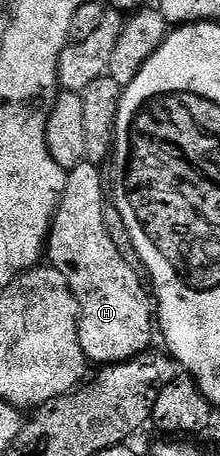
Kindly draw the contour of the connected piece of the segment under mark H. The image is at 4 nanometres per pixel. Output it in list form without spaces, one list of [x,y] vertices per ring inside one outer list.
[[[85,161],[67,173],[66,187],[61,200],[58,201],[58,211],[54,213],[54,220],[50,223],[48,262],[62,273],[64,280],[68,280],[70,290],[78,301],[80,348],[87,359],[91,363],[113,364],[129,362],[131,358],[137,358],[151,349],[150,341],[153,340],[154,334],[156,338],[156,314],[152,309],[152,298],[147,287],[136,278],[132,269],[124,264],[123,257],[108,236],[104,226],[106,202],[102,197],[102,174],[98,170],[101,169],[95,163]]]

